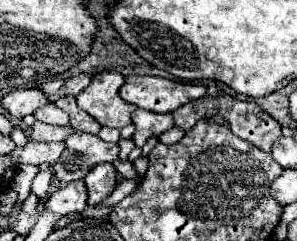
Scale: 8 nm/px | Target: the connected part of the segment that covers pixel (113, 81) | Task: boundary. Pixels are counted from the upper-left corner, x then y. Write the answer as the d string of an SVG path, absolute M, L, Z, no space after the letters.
M117 72L95 74L91 84L77 94L79 108L93 116L101 126L121 130L123 126L131 124L131 114L135 112L135 106L123 102L119 96L123 82L125 78Z

